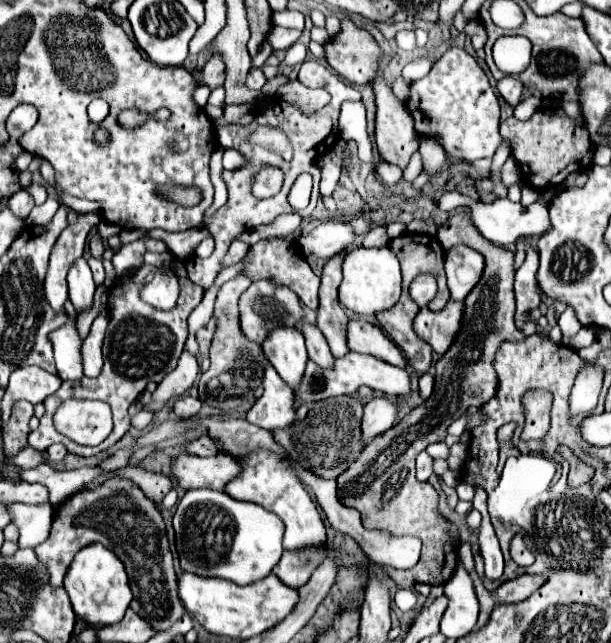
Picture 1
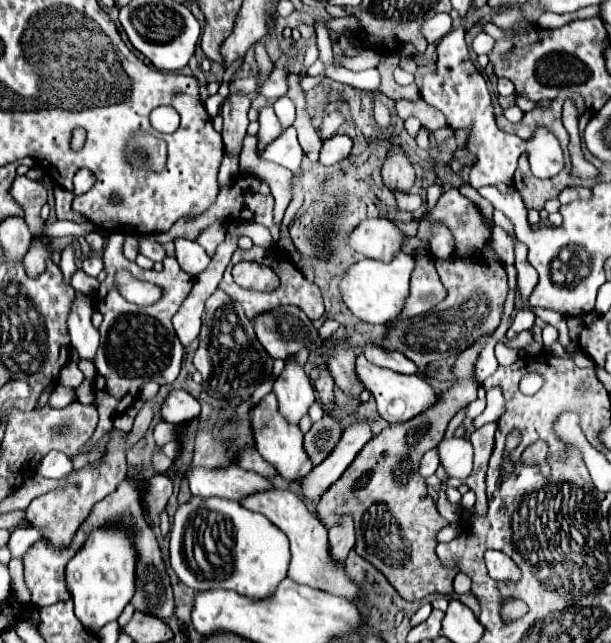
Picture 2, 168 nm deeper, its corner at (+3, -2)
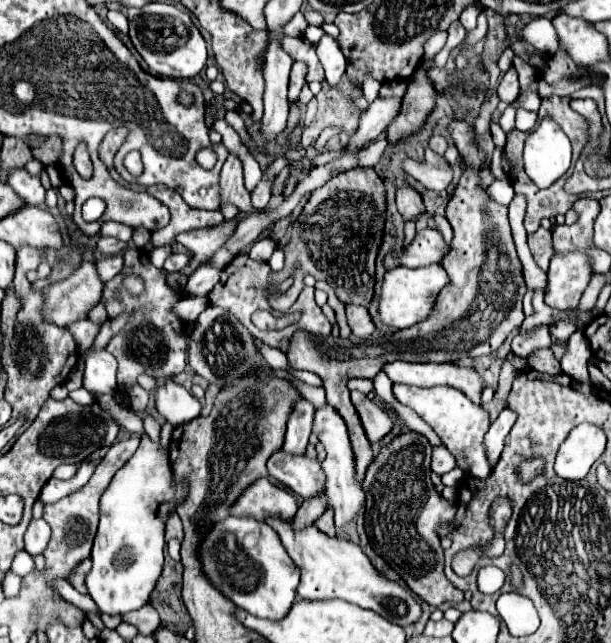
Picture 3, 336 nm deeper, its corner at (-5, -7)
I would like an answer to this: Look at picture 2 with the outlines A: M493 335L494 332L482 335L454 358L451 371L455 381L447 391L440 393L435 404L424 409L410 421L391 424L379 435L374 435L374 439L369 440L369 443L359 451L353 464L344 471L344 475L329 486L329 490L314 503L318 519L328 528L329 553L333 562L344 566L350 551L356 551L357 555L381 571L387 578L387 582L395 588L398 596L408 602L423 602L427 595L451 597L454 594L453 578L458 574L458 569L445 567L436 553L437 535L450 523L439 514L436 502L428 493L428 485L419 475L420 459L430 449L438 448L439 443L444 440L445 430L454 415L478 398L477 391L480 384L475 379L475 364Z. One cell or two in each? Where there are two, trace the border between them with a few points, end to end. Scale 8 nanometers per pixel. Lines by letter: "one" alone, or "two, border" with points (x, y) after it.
A: two, border (328, 528), (337, 523), (345, 514), (348, 514), (353, 521), (354, 549)

